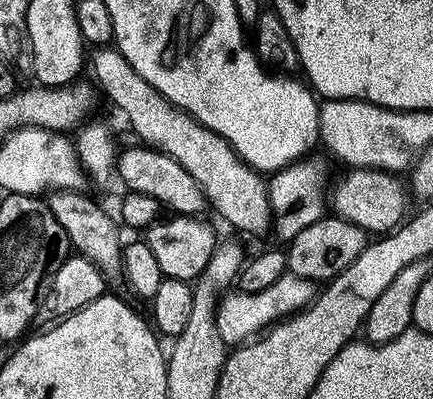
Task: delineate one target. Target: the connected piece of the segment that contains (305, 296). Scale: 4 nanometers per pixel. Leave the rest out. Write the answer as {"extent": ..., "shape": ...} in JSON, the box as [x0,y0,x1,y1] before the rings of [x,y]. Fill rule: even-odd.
{"extent":[217,272,315,348],"shape":[[[288,272],[274,280],[270,286],[257,290],[254,294],[229,294],[220,299],[217,312],[217,331],[226,347],[236,348],[260,335],[275,322],[304,310],[315,297],[314,283]]]}

